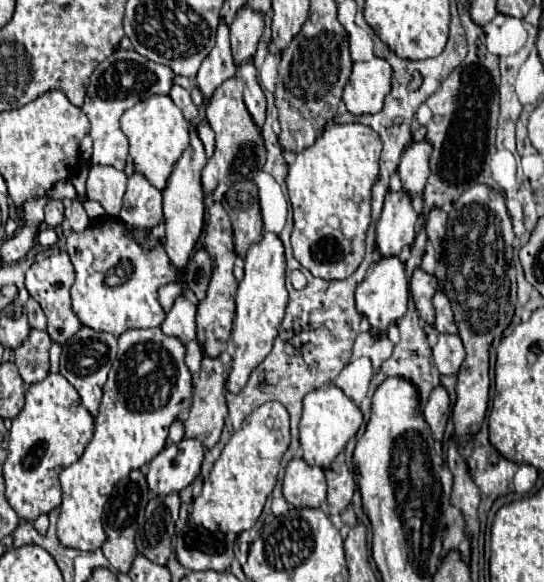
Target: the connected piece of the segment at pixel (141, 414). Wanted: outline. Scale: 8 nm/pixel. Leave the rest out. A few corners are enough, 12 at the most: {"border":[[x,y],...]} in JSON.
{"border":[[129,329],[95,435],[61,473],[57,535],[103,545],[115,481],[191,407],[185,345]]}

